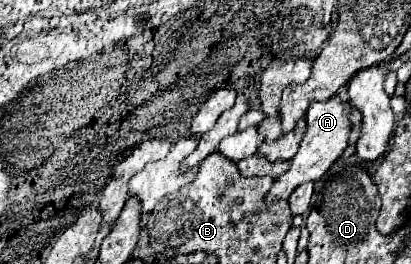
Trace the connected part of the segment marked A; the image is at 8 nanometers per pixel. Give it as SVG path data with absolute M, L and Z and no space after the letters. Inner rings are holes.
M340 96L330 98L326 102L310 102L310 108L306 112L306 132L304 132L304 140L300 142L300 148L296 152L296 156L290 160L290 168L274 180L268 196L264 198L266 204L270 206L276 200L288 200L288 196L292 194L292 190L296 186L300 186L302 182L314 182L318 178L324 176L324 172L336 162L336 158L344 152L344 148L348 146L348 134L350 134L350 120L348 120L348 110L344 108L344 102Z

